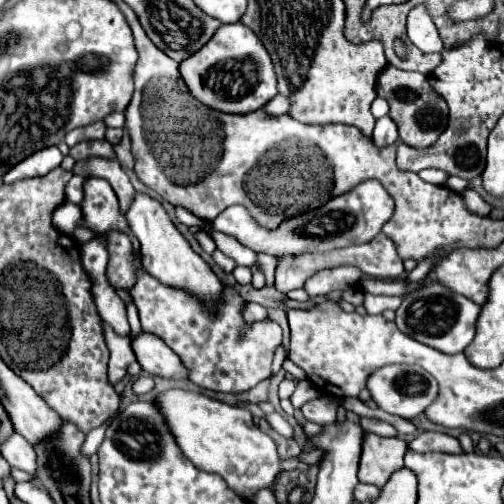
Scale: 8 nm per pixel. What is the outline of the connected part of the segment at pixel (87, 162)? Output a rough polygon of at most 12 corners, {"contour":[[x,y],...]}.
{"contour":[[87,157],[73,173],[108,180],[127,212],[135,189],[117,159]]}

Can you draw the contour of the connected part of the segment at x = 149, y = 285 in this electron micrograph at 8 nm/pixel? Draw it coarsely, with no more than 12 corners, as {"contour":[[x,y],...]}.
{"contour":[[141,269],[131,295],[199,387],[241,393],[273,375],[282,329],[207,313]]}

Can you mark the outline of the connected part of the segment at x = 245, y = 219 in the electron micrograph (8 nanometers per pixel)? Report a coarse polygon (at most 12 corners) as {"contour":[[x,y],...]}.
{"contour":[[371,181],[261,227],[233,205],[199,231],[255,253],[325,253],[367,243],[393,215]]}

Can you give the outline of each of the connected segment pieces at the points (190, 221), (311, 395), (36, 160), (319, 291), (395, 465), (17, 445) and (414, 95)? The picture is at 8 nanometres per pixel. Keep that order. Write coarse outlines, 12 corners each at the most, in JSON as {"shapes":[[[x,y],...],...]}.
{"shapes":[[[175,205],[175,217],[183,225],[199,227],[199,219],[185,207]],[[308,379],[297,382],[290,401],[300,409],[317,398],[320,391]],[[57,147],[41,149],[3,175],[5,183],[47,175],[63,161]],[[355,265],[321,269],[305,281],[311,299],[345,291],[363,273]],[[367,433],[359,481],[383,487],[403,467],[407,443]],[[13,433],[3,447],[5,461],[37,475],[37,453]],[[387,65],[377,95],[403,143],[433,145],[447,103],[421,73]]]}

